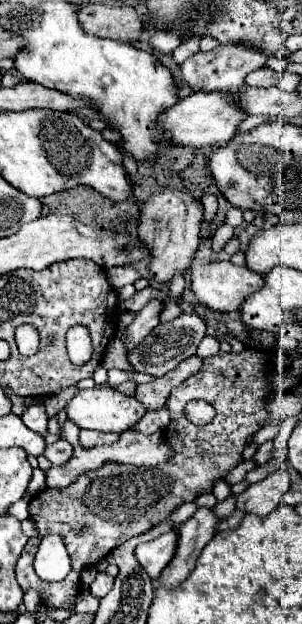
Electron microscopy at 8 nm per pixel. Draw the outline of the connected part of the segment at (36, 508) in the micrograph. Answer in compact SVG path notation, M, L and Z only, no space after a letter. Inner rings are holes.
M246 348L242 354L220 352L206 358L202 372L196 372L170 392L168 410L172 422L162 430L162 436L174 454L164 464L154 468L106 464L94 472L82 474L70 488L48 488L32 498L28 512L30 520L38 528L38 536L28 540L16 562L20 588L24 592L36 590L44 606L62 608L66 598L80 592L80 572L84 568L94 566L128 538L144 534L160 522L166 522L180 504L194 502L196 496L212 492L214 482L224 480L224 476L242 462L242 450L270 418L268 402L282 392L284 378L286 366L280 366L280 372L274 372L274 378L270 378L270 372L264 366L264 356L254 354L254 348ZM218 368L224 376L216 372ZM200 398L216 408L216 416L208 426L194 426L184 416L186 402ZM48 534L62 536L72 560L72 570L62 582L40 580L32 566L40 538Z

